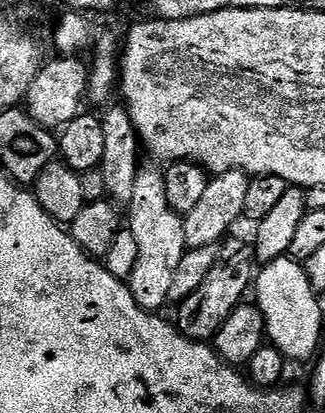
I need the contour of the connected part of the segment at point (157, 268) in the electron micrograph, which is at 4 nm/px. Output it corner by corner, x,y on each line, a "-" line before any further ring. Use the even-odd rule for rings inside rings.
143,165
139,169
128,207
128,229
136,239
136,268
132,268
128,285
140,308
158,312
163,309
162,305
170,302
172,279
188,247
184,240
183,215
177,214
172,204
168,204
168,195
164,193
164,173
157,165
154,166

